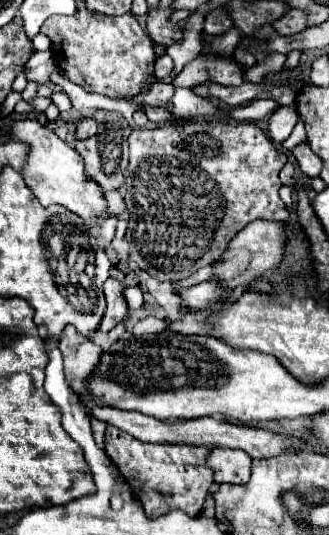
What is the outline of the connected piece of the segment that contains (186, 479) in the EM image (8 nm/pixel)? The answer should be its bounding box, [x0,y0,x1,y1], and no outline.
[104,431,212,517]

